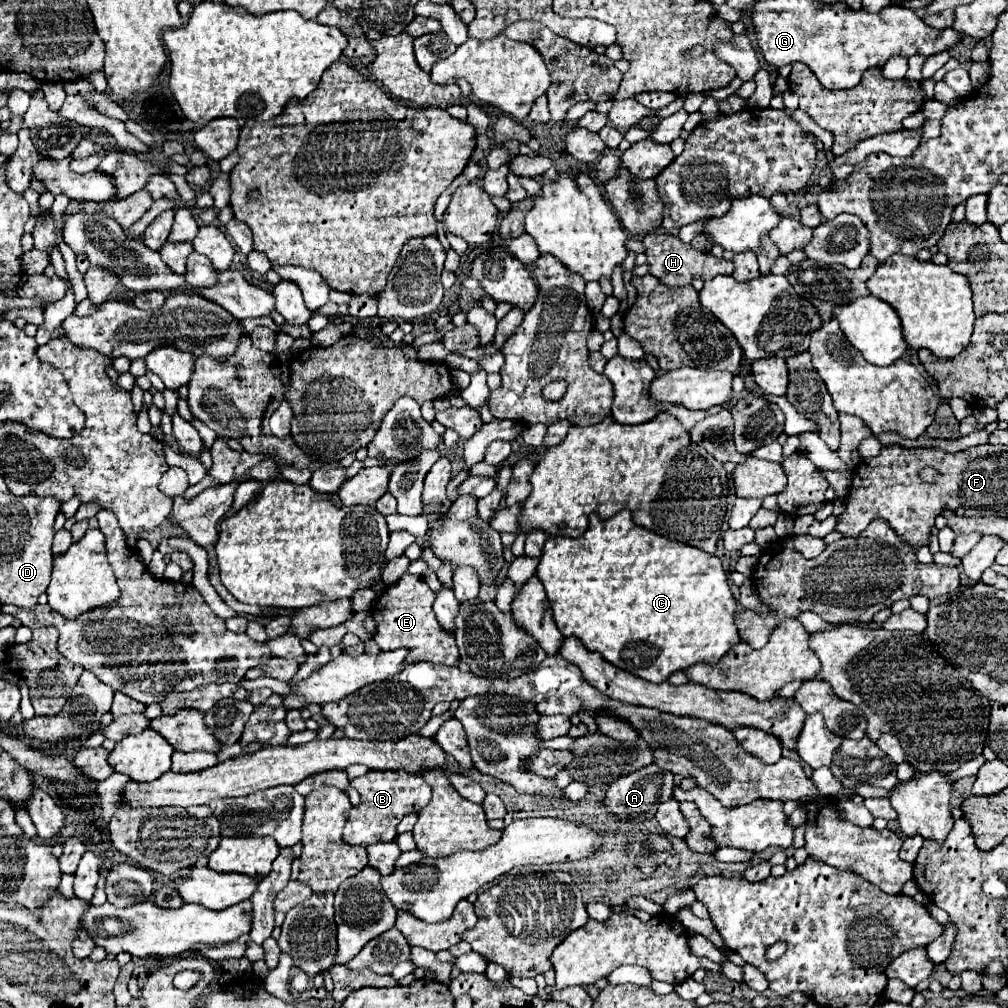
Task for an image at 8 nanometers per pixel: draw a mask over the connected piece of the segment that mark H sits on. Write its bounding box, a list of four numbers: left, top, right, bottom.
[643,232,733,286]

